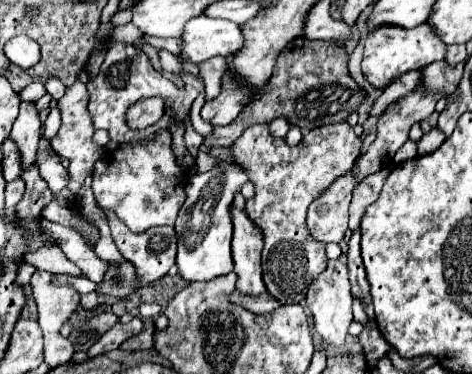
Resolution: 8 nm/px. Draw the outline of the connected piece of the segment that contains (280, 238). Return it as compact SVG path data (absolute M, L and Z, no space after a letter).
M344 121L312 129L296 147L288 147L284 139L270 137L268 125L252 125L234 145L226 149L214 147L210 155L220 161L234 161L248 171L248 181L254 183L254 197L246 201L246 215L264 233L262 273L266 289L276 301L282 301L282 305L300 303L314 277L318 277L328 263L326 245L316 241L308 231L308 207L330 183L352 169L360 155L360 139Z

